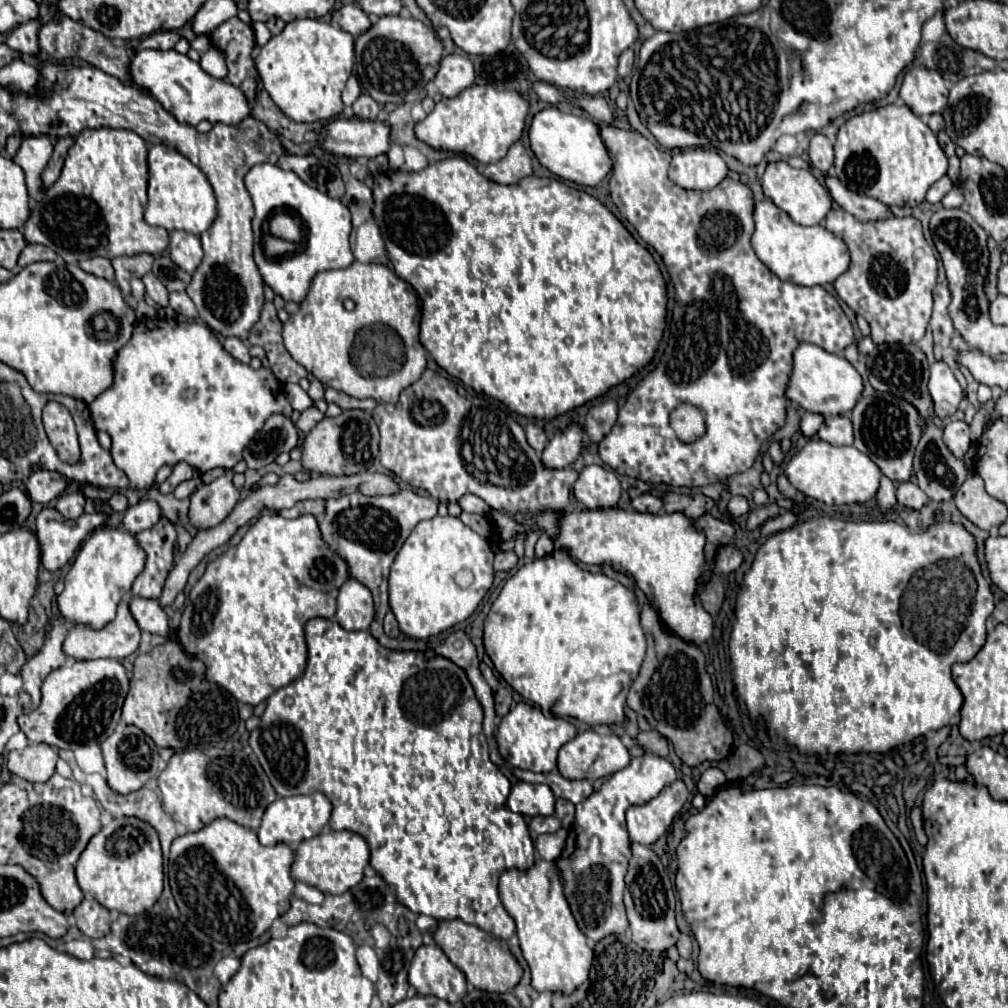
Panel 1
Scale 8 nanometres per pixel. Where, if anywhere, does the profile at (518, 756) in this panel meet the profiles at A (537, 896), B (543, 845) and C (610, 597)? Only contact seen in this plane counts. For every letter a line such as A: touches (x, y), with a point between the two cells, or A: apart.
A: apart
B: apart
C: touches (542, 711)

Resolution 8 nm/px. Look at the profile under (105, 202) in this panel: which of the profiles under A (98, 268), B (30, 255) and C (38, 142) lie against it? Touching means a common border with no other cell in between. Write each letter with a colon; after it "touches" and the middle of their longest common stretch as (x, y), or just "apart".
A: touches (94, 257)
B: touches (46, 246)
C: touches (41, 198)

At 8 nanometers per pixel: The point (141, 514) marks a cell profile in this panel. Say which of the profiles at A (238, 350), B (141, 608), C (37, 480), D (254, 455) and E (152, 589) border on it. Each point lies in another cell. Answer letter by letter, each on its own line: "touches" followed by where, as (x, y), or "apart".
A: apart
B: apart
C: apart
D: apart
E: touches (150, 527)

